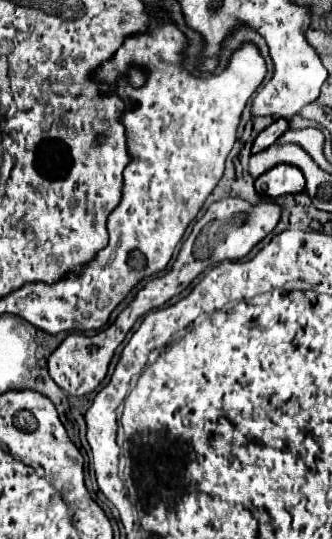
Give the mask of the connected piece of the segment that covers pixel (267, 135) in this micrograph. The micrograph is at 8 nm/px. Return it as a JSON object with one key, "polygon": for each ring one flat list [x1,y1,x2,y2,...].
{"polygon":[[279,118,275,120,269,128,265,128,257,140,255,140,255,146,253,146,253,152,259,152,261,148,269,148,271,144,275,144,283,134,285,130,289,130,289,120,287,118]]}

